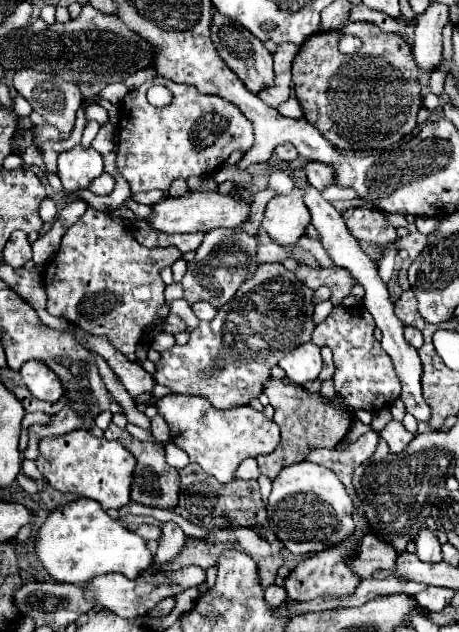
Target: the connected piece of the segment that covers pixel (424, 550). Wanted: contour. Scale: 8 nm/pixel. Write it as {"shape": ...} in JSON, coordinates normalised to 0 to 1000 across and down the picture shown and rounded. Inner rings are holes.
{"shape":[[[919,835],[919,842],[911,842],[911,851],[906,851],[906,880],[919,889],[959,889],[963,886],[959,858],[954,858],[954,848],[941,839]]]}

